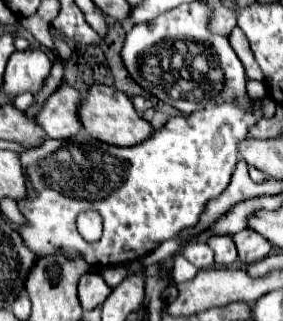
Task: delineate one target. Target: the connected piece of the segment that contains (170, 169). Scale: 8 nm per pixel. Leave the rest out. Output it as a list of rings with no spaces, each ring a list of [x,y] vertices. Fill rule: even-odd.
[[[221,103],[205,107],[193,115],[171,117],[165,129],[155,131],[151,139],[137,147],[113,147],[91,139],[85,131],[69,139],[47,139],[41,147],[25,151],[21,155],[23,167],[29,175],[29,199],[19,201],[21,213],[29,225],[19,227],[25,245],[41,255],[61,253],[67,259],[83,257],[91,267],[123,265],[143,259],[163,241],[177,237],[183,229],[195,227],[205,211],[205,205],[219,197],[233,175],[237,163],[237,143],[247,135],[247,129],[261,119],[261,109],[245,113],[235,105]],[[95,209],[103,217],[103,237],[97,243],[87,243],[77,231],[75,219],[81,211]]]

